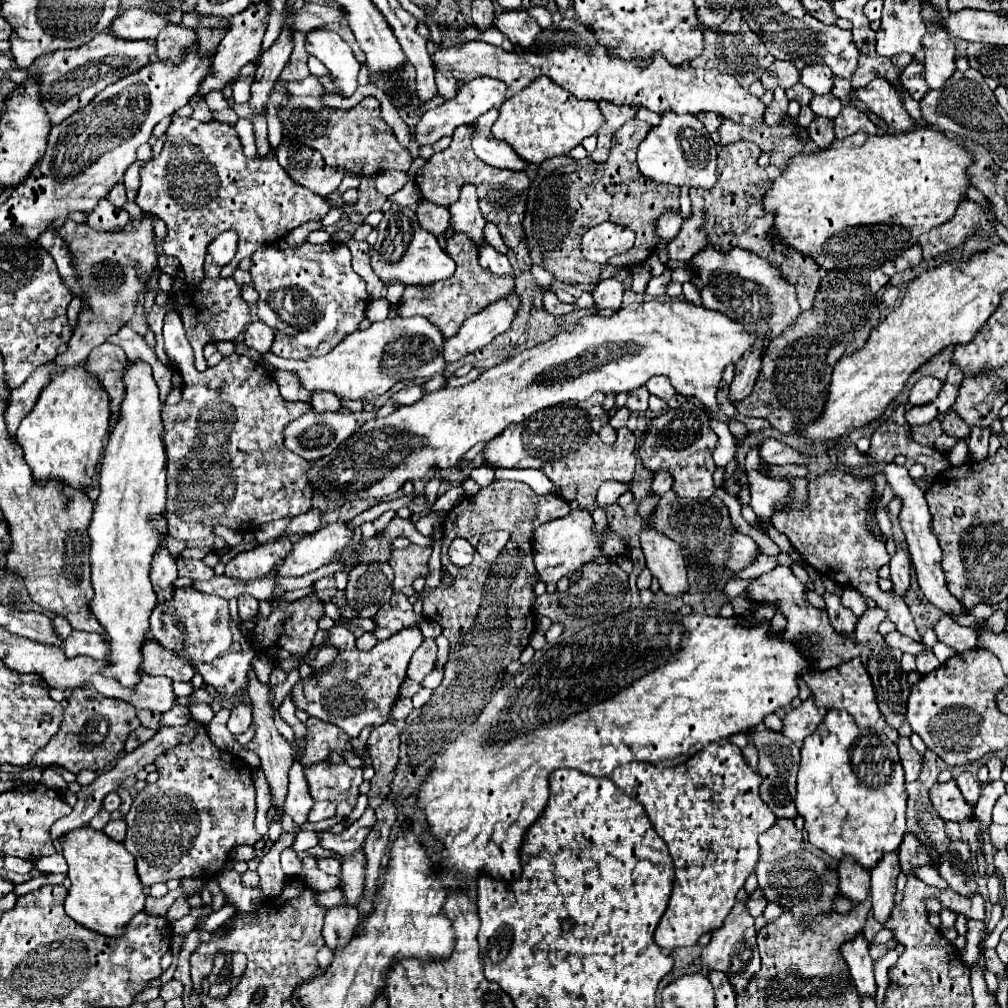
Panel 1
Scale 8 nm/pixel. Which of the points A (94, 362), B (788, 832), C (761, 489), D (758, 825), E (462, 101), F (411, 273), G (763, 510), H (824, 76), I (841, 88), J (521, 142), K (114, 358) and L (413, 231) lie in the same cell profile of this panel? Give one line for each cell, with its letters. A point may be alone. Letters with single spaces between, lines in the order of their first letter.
A K
B
C G
D
E
F L
H
I
J

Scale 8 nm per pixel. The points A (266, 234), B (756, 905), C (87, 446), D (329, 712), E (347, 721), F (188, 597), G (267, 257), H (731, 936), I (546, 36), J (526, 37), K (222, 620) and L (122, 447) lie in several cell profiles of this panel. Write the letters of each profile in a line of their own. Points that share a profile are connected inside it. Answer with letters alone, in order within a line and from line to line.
A
B
C
D E
F K
G
H
I
J
L

